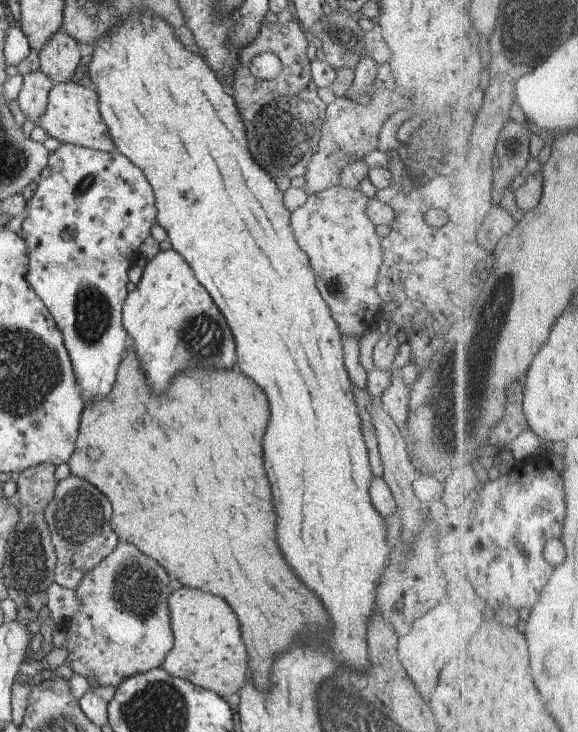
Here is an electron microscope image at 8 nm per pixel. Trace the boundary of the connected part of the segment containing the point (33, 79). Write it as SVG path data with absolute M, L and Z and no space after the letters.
M30 71L23 75L23 83L17 96L22 112L36 124L46 110L49 92L55 82L45 73Z

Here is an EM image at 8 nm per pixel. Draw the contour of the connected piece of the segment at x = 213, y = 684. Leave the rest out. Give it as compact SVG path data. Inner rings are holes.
M180 588L172 592L168 602L173 647L162 664L164 670L170 676L189 680L221 697L238 692L250 670L244 640L240 636L240 622L234 610L222 598L196 588Z

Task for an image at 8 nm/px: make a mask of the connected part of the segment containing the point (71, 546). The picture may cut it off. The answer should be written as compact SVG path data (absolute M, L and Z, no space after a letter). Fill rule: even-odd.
M71 474L57 482L54 496L45 508L45 518L57 553L55 582L66 590L74 590L82 577L118 544L111 527L112 511L108 497L87 480Z

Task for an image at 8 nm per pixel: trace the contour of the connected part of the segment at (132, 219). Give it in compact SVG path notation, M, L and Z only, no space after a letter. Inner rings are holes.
M62 143L56 150L50 152L46 168L44 168L44 176L42 176L40 182L37 180L37 188L27 202L23 220L24 222L21 224L22 238L29 252L27 281L31 284L38 298L42 299L63 334L63 341L73 364L73 372L78 384L81 386L84 402L100 400L111 391L121 358L125 355L125 350L130 343L130 336L123 325L122 309L129 293L126 289L129 282L128 270L134 266L135 261L139 258L139 246L150 236L150 228L157 222L157 208L155 207L155 196L152 187L144 173L133 162L130 162L130 159L127 159L117 150L106 152L72 143Z

